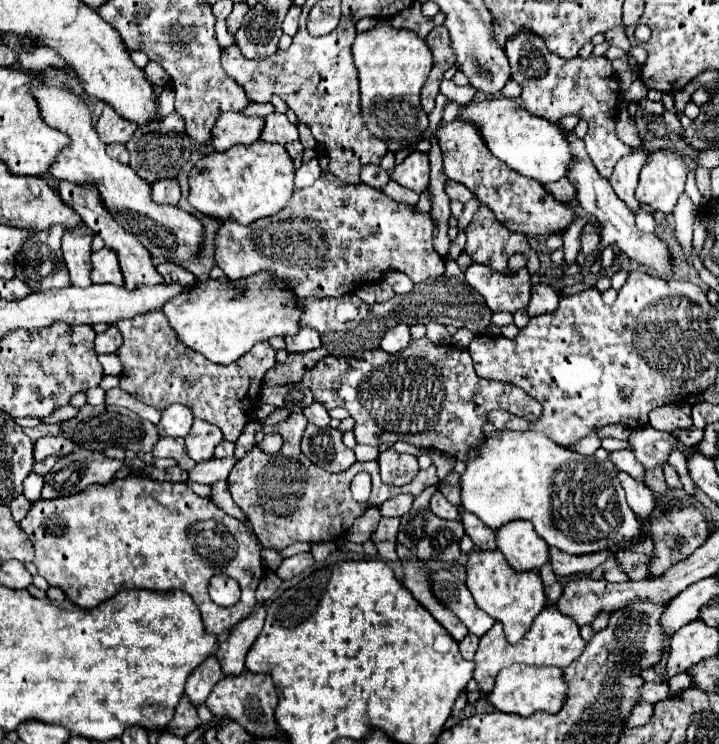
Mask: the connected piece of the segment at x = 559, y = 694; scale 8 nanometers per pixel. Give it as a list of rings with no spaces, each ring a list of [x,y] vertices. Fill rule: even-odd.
[[[513,664],[509,668],[503,668],[495,680],[493,690],[485,694],[489,704],[495,706],[495,710],[501,710],[505,714],[519,714],[519,716],[531,716],[533,712],[539,710],[555,714],[561,710],[565,696],[567,696],[567,686],[561,668],[525,666],[525,664]]]

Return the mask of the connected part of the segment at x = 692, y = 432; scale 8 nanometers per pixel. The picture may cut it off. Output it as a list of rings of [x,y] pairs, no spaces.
[[[692,425],[688,429],[678,429],[674,431],[673,434],[677,436],[679,441],[685,447],[690,448],[694,445],[697,445],[701,441],[703,437],[703,430]]]

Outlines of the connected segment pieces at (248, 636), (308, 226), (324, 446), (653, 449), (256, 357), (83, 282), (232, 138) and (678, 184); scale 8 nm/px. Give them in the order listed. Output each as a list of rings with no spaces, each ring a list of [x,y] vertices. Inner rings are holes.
[[[259,604],[251,616],[247,616],[237,624],[229,640],[219,644],[217,660],[221,664],[223,676],[237,676],[245,670],[245,656],[261,632],[263,620],[265,620],[265,608],[263,604]]]
[[[331,172],[319,176],[313,186],[295,188],[289,204],[273,216],[261,218],[249,226],[225,220],[215,238],[215,260],[231,282],[267,270],[275,276],[277,286],[289,288],[297,298],[343,296],[353,292],[359,284],[379,282],[389,270],[403,272],[413,284],[425,282],[427,278],[439,278],[445,272],[445,262],[433,248],[433,220],[429,214],[417,212],[409,204],[395,202],[363,182],[339,182]]]
[[[307,424],[301,450],[313,464],[329,472],[343,472],[355,462],[355,452],[343,444],[341,432],[331,426],[317,428],[315,424]]]
[[[649,424],[633,430],[629,436],[629,444],[631,452],[645,468],[663,466],[667,462],[667,456],[673,450],[681,448],[681,444],[673,434],[657,432],[655,428],[649,428]]]
[[[157,310],[157,312],[137,316],[133,320],[117,322],[117,328],[123,334],[123,346],[117,350],[117,356],[119,356],[121,364],[123,364],[119,388],[125,390],[127,394],[135,396],[143,404],[155,406],[159,410],[165,410],[171,404],[179,402],[179,404],[191,408],[195,418],[209,420],[211,424],[215,424],[223,432],[225,440],[237,442],[243,428],[249,424],[249,412],[257,408],[257,394],[261,392],[261,380],[263,380],[265,372],[275,366],[275,350],[273,350],[273,346],[269,342],[259,342],[259,344],[255,344],[251,348],[249,354],[241,356],[231,366],[219,366],[219,364],[211,364],[205,356],[201,356],[201,354],[193,352],[191,348],[187,348],[185,344],[181,344],[177,340],[177,334],[171,330],[169,322],[167,320],[153,320],[153,316],[165,316],[165,314],[161,310]]]
[[[83,224],[69,228],[63,234],[63,256],[71,274],[73,286],[91,286],[91,242],[93,236],[85,230]]]
[[[225,112],[217,120],[211,132],[211,146],[221,152],[233,144],[253,144],[259,140],[263,130],[263,118],[245,116],[241,112]]]
[[[653,152],[639,176],[637,198],[651,204],[657,212],[673,212],[677,198],[683,194],[687,164],[675,152]]]

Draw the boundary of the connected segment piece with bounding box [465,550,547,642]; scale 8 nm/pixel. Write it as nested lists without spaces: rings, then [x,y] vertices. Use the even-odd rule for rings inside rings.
[[[473,550],[469,554],[465,570],[467,570],[465,584],[477,608],[481,608],[483,612],[487,612],[489,616],[493,616],[495,620],[503,624],[503,630],[509,642],[519,642],[523,634],[529,630],[535,616],[547,604],[539,574],[537,572],[513,572],[513,568],[505,564],[505,558],[497,550],[489,550],[489,552]]]

